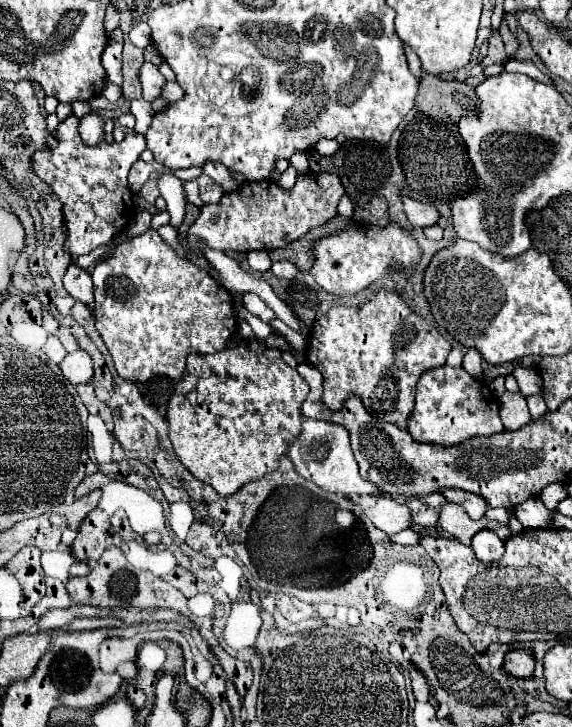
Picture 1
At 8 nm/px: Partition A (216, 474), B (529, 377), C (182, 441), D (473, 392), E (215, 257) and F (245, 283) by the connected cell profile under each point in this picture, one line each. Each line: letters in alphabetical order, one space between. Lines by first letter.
A C
B
D
E F

